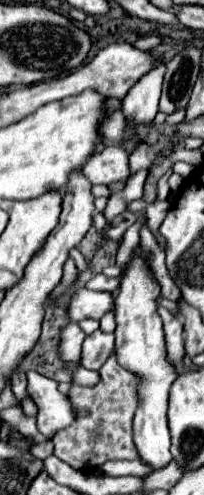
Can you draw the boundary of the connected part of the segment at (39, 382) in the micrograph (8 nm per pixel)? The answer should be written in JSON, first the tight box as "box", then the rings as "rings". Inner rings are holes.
{"box":[27,370,73,438],"rings":[[[35,370],[27,372],[27,392],[39,408],[37,414],[37,430],[53,438],[57,430],[63,430],[73,422],[73,408],[65,402],[65,396],[57,390],[57,382],[41,376]]]}

